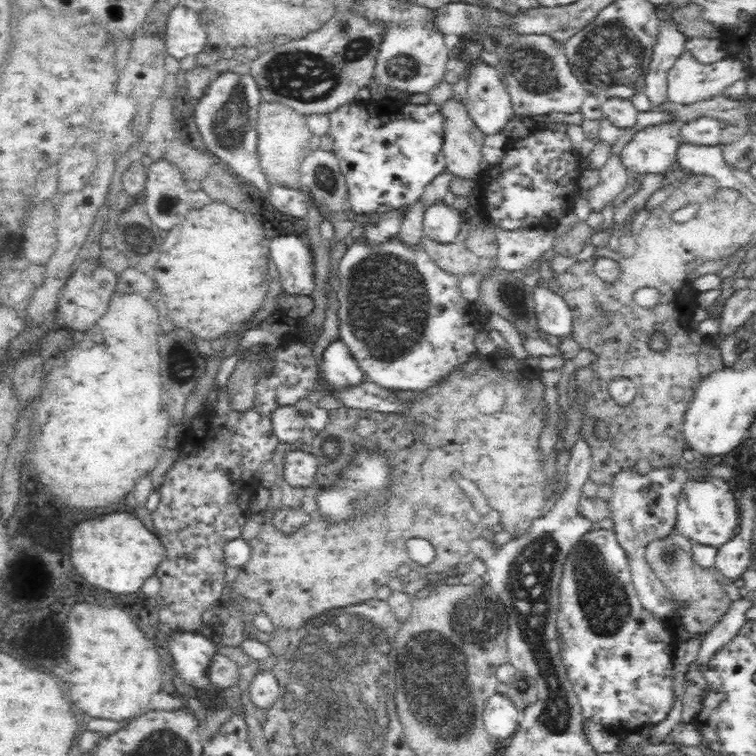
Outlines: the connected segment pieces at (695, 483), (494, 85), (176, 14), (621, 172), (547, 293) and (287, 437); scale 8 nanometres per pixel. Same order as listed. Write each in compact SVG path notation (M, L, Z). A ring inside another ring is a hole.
M722 478L690 479L684 484L677 500L674 532L686 536L693 543L720 548L739 530L739 508L732 495L732 486Z
M479 63L472 70L467 86L467 98L463 102L463 109L469 119L480 133L482 140L494 134L501 134L504 126L515 116L511 94L503 81L500 67L492 67L486 63Z
M179 3L166 24L167 54L176 59L196 56L206 44L204 24L198 14Z
M611 155L599 171L599 182L588 188L584 200L591 208L592 215L599 215L612 202L621 200L630 188L631 178L618 156Z
M538 283L532 287L532 291L540 329L559 338L573 337L575 324L565 300L560 295L553 294L548 283Z
M292 405L281 407L271 415L272 432L284 444L294 444L302 437L306 427L304 416L294 410Z

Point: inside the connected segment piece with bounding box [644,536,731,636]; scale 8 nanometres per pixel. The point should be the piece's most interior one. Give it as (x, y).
(700, 601)

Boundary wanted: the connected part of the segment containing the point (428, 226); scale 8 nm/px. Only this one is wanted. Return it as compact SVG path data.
M442 201L425 211L425 236L436 244L452 244L459 241L456 236L464 230L465 225L462 223L459 211Z

